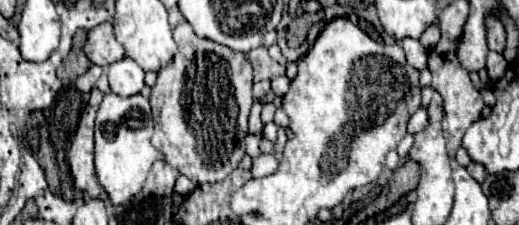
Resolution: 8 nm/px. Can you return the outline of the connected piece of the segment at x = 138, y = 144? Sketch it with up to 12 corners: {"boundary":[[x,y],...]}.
{"boundary":[[143,95],[103,97],[95,171],[113,207],[157,157]]}

